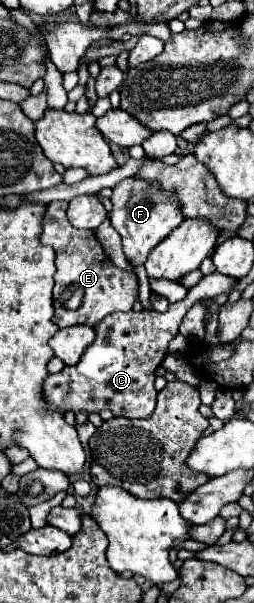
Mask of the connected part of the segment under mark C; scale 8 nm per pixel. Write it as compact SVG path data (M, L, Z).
M211 273L205 275L183 301L169 307L165 313L157 311L129 311L129 313L111 313L95 327L95 341L89 345L85 355L75 367L65 367L57 375L49 375L43 383L45 399L53 409L65 411L87 411L87 413L99 413L101 409L113 411L117 417L127 419L145 419L153 413L157 391L153 387L155 381L155 369L161 365L169 339L173 339L179 331L179 325L189 311L189 307L201 299L201 297L213 297L213 295L229 295L233 287L237 285L237 279Z

